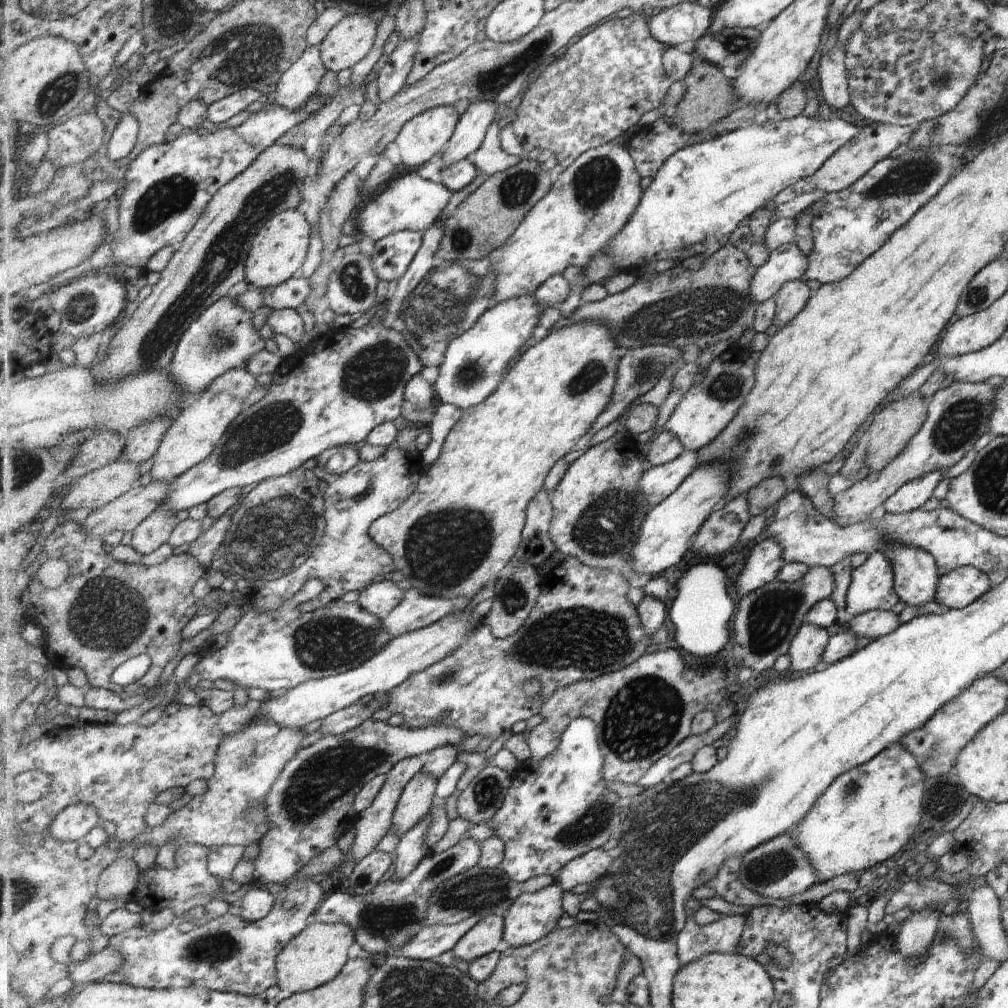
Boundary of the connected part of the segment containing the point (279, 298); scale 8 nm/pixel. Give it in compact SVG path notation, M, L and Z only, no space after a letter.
M295 276L276 287L261 289L263 306L275 309L298 309L307 303L312 291L312 282L304 276Z

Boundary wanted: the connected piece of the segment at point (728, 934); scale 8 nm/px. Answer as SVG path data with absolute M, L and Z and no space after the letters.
M747 914L722 916L708 925L688 921L677 941L680 963L688 965L711 953L737 954L746 922Z

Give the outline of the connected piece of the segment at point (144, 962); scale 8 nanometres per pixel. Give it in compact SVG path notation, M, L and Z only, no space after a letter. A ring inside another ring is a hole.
M300 876L291 881L284 890L275 894L274 907L261 920L246 921L227 912L214 920L200 922L189 931L184 930L184 926L177 922L168 929L155 933L150 933L139 926L113 936L108 946L120 950L126 956L126 963L122 966L121 972L127 976L129 981L127 984L131 986L144 989L199 987L257 997L268 988L278 984L276 964L281 951L310 925L313 914L324 902L329 890L325 884L313 882L311 876Z

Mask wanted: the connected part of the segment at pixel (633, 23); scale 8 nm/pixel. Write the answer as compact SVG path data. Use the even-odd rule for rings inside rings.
M637 12L624 19L613 16L589 34L584 34L524 91L512 127L525 153L539 148L550 150L556 157L558 169L561 169L588 150L611 142L613 138L624 135L629 128L639 124L647 110L655 110L664 104L668 88L674 81L664 65L664 54L669 47L653 36L645 16Z

